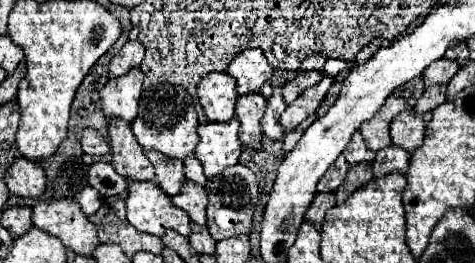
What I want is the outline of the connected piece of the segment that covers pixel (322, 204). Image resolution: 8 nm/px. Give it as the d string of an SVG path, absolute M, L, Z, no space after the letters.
M317 192L315 200L311 202L311 206L309 206L307 214L305 214L305 220L311 222L311 224L315 224L315 228L321 228L325 212L329 208L333 208L333 206L335 206L335 196L333 194L321 194L321 192Z

